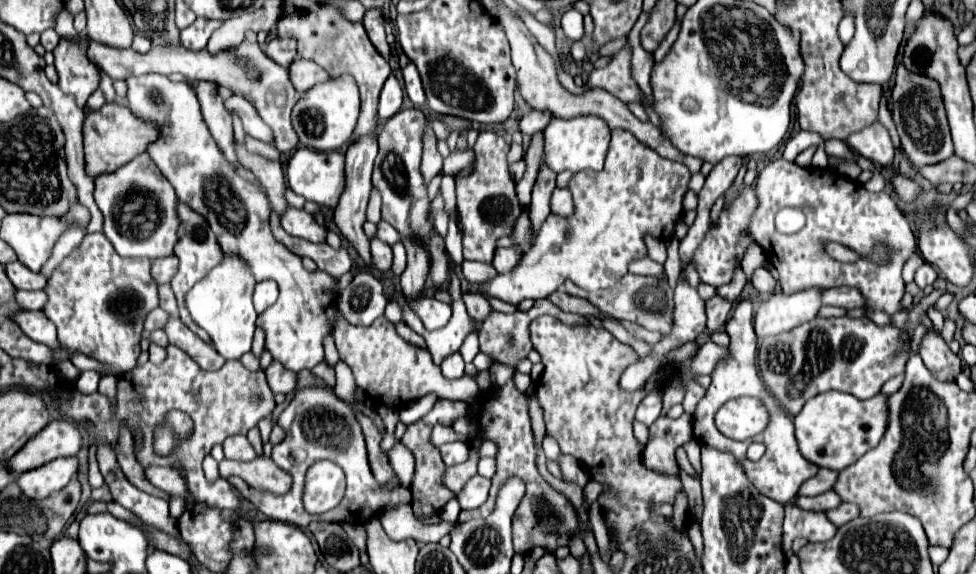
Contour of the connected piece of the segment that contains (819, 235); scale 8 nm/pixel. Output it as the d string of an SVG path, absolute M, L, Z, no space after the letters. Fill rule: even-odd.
M777 158L763 168L763 172L755 180L755 190L757 190L757 198L759 198L759 208L757 208L755 216L751 218L751 228L749 230L755 236L757 244L765 250L765 256L769 258L769 262L777 268L779 284L781 284L785 294L799 292L799 290L805 290L805 288L855 286L865 298L863 308L867 310L869 318L877 326L891 326L893 324L891 316L905 310L901 306L901 298L905 294L905 284L903 284L903 278L901 278L901 270L903 270L903 264L911 258L911 254L917 252L917 242L915 242L913 230L911 230L905 214L897 208L895 200L887 192L871 194L869 190L863 188L863 184L859 184L857 180L847 178L845 174L841 174L837 170L831 170L831 168L821 170L821 168L813 168L813 166L801 168L795 162L787 162L783 158ZM787 206L803 210L803 214L807 218L807 224L803 226L803 230L797 232L797 234L791 234L791 236L781 234L775 228L775 214L781 208L787 208ZM827 242L837 242L837 244L843 244L843 246L855 250L859 254L859 260L853 262L853 264L843 264L843 262L833 260L831 256L827 256L827 250L825 250ZM877 242L885 242L895 252L887 266L875 266L867 260L867 254L871 252L871 248Z

